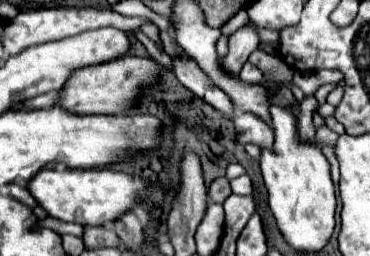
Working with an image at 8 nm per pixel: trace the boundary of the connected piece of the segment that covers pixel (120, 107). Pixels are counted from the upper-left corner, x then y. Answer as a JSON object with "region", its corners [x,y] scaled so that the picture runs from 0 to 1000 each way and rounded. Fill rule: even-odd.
{"region":[[[341,219],[330,234],[297,234],[286,250],[211,266],[189,289],[168,352],[157,352],[168,383],[200,383],[200,391],[157,391],[157,406],[189,445],[211,445],[211,453],[335,445],[378,383],[378,352],[395,328],[422,320],[427,289],[432,289],[432,258],[416,234],[368,227],[368,219]]]}

